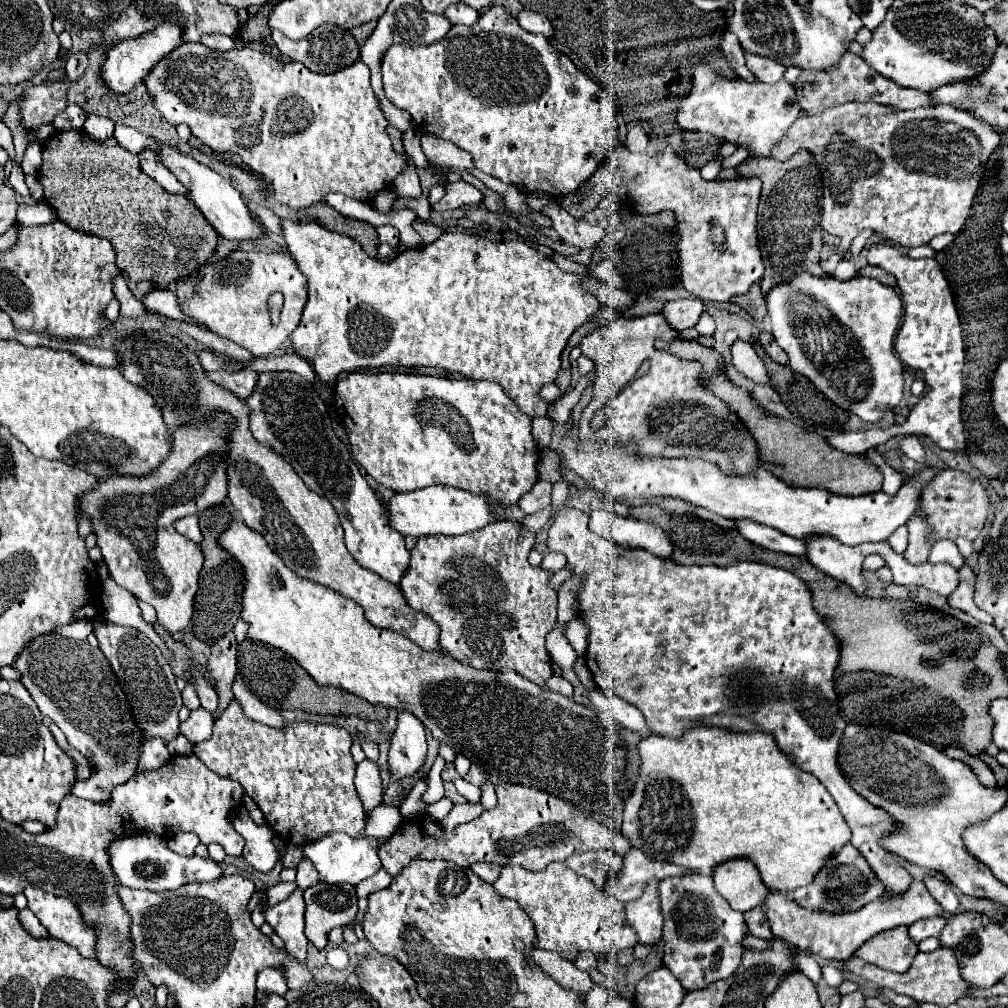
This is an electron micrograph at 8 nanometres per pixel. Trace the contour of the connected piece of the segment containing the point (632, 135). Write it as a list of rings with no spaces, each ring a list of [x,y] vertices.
[[[635,126],[635,128],[631,128],[629,134],[627,134],[625,148],[627,148],[629,152],[643,152],[645,146],[647,146],[647,142],[649,142],[649,138],[647,138],[645,130],[643,130],[641,126]]]

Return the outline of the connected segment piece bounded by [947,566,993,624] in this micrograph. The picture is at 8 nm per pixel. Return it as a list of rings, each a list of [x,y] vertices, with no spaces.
[[[963,566],[963,568],[959,570],[959,578],[961,578],[959,586],[957,586],[955,592],[951,592],[951,596],[947,598],[947,600],[949,600],[949,606],[959,608],[959,610],[971,614],[971,616],[977,618],[979,622],[993,624],[991,616],[989,616],[987,612],[979,610],[979,608],[975,606],[975,602],[973,602],[973,594],[975,594],[975,572],[973,572],[973,568]]]

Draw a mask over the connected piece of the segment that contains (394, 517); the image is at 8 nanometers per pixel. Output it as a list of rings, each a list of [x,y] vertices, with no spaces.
[[[427,486],[413,492],[395,492],[389,500],[385,500],[383,506],[389,518],[389,526],[403,536],[415,538],[431,534],[459,536],[475,532],[493,522],[491,506],[487,506],[487,500],[483,500],[483,496],[475,496],[471,492],[449,486]]]

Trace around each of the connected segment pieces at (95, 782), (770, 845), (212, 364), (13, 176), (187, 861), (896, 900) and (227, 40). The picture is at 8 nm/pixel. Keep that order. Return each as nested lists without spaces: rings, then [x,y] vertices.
[[[47,634],[31,640],[17,656],[13,668],[21,674],[19,682],[31,692],[41,714],[49,716],[61,728],[73,748],[97,762],[97,772],[87,782],[75,782],[71,794],[91,802],[107,802],[113,788],[125,784],[135,772],[141,754],[141,736],[103,652],[83,640]]]
[[[699,726],[699,728],[689,730],[681,740],[669,740],[667,736],[651,734],[645,740],[641,740],[639,754],[641,754],[641,774],[639,774],[639,780],[635,784],[633,796],[625,804],[621,834],[625,838],[629,838],[635,848],[647,852],[647,856],[651,856],[653,860],[663,860],[663,862],[671,862],[671,864],[683,866],[687,870],[705,872],[705,870],[713,870],[717,864],[721,864],[725,860],[747,858],[747,860],[751,860],[757,866],[757,870],[761,874],[761,880],[763,880],[763,884],[767,888],[791,894],[795,888],[801,888],[801,886],[811,884],[811,880],[815,878],[815,872],[819,872],[819,868],[823,868],[823,864],[835,852],[839,852],[839,848],[843,848],[843,844],[847,844],[851,840],[849,826],[843,820],[839,808],[835,806],[831,794],[825,792],[823,784],[819,784],[817,778],[813,778],[811,774],[807,774],[801,768],[797,768],[779,750],[779,746],[775,744],[775,738],[771,738],[771,734],[767,734],[767,736],[763,732],[755,732],[755,734],[733,734],[733,732],[725,730],[725,728],[703,728],[703,726]]]
[[[205,348],[205,350],[199,350],[197,354],[199,354],[199,358],[201,358],[199,362],[203,364],[203,368],[205,368],[207,372],[211,372],[211,370],[226,370],[228,372],[237,372],[241,369],[237,365],[222,363],[217,359],[217,356],[213,354],[213,350],[209,350],[209,348]]]
[[[11,160],[13,162],[13,170],[11,170],[11,174],[9,174],[9,184],[11,184],[11,188],[17,192],[17,194],[21,194],[21,196],[29,196],[29,188],[25,186],[25,182],[23,182],[23,170],[15,164],[15,160]]]
[[[131,832],[131,836],[121,836],[107,846],[107,854],[111,860],[111,868],[119,882],[129,888],[143,888],[143,890],[177,890],[181,884],[197,882],[197,880],[217,880],[223,870],[217,862],[199,856],[179,856],[165,846],[161,836],[155,832]]]
[[[911,882],[909,890],[899,896],[879,896],[865,904],[859,910],[853,912],[841,912],[841,914],[829,914],[829,912],[817,912],[811,908],[803,908],[795,904],[795,898],[785,894],[769,894],[761,908],[765,910],[767,922],[771,926],[771,932],[775,938],[781,938],[789,942],[791,946],[797,946],[799,950],[811,952],[817,958],[823,960],[847,960],[855,954],[855,950],[865,944],[875,934],[897,928],[897,926],[909,926],[919,918],[931,918],[941,914],[941,906],[933,900],[933,896],[927,892],[923,882]]]
[[[213,32],[213,34],[203,34],[201,42],[211,48],[211,50],[231,50],[235,48],[235,42],[231,36],[225,36],[225,34],[219,34],[219,32]]]

